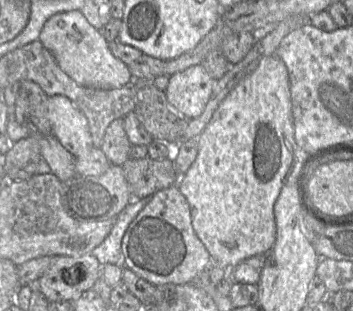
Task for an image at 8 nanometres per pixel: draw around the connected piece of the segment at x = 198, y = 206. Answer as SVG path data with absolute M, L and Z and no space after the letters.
M273 54L262 58L256 68L234 86L234 88L220 102L210 121L198 136L197 144L197 157L189 169L181 175L177 185L181 194L189 204L193 230L205 246L212 261L215 265L231 269L247 258L258 254L269 253L276 239L276 222L273 211L274 203L297 162L297 150L301 149L297 146L294 140L288 71L283 61L277 57L277 55Z

